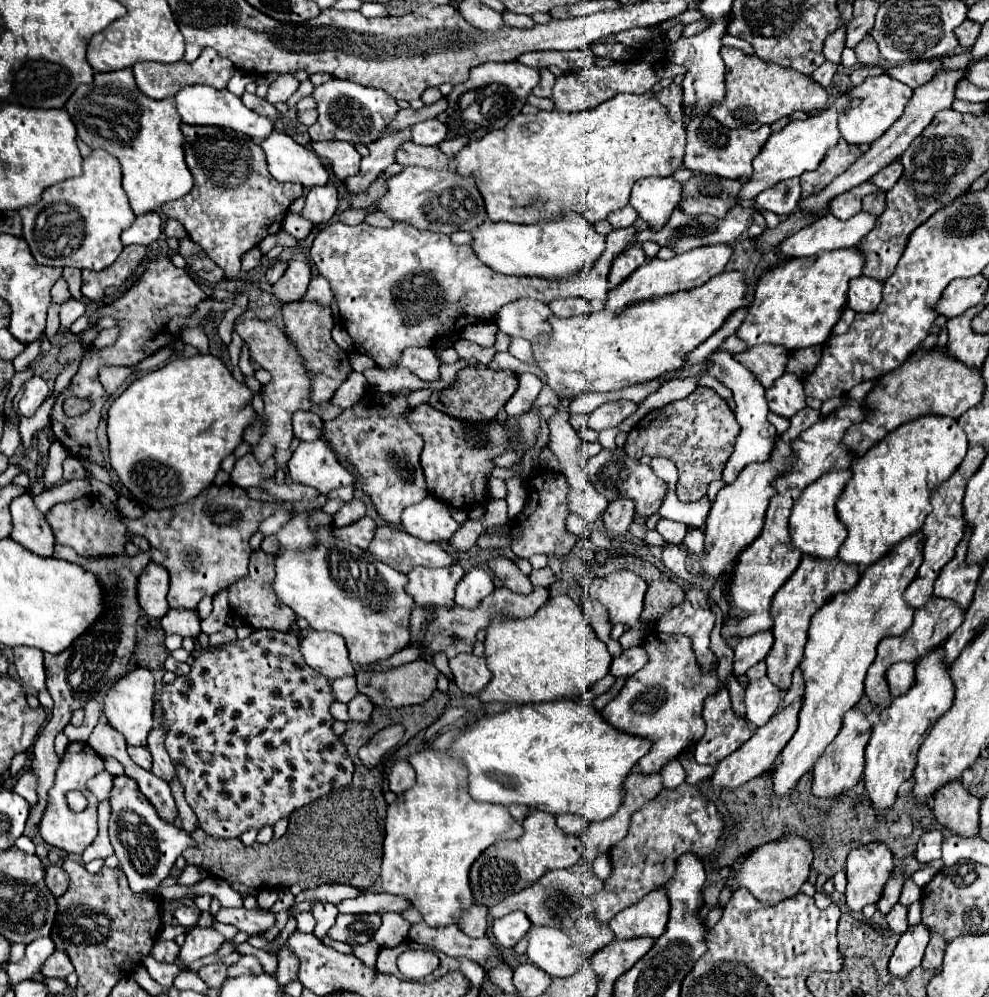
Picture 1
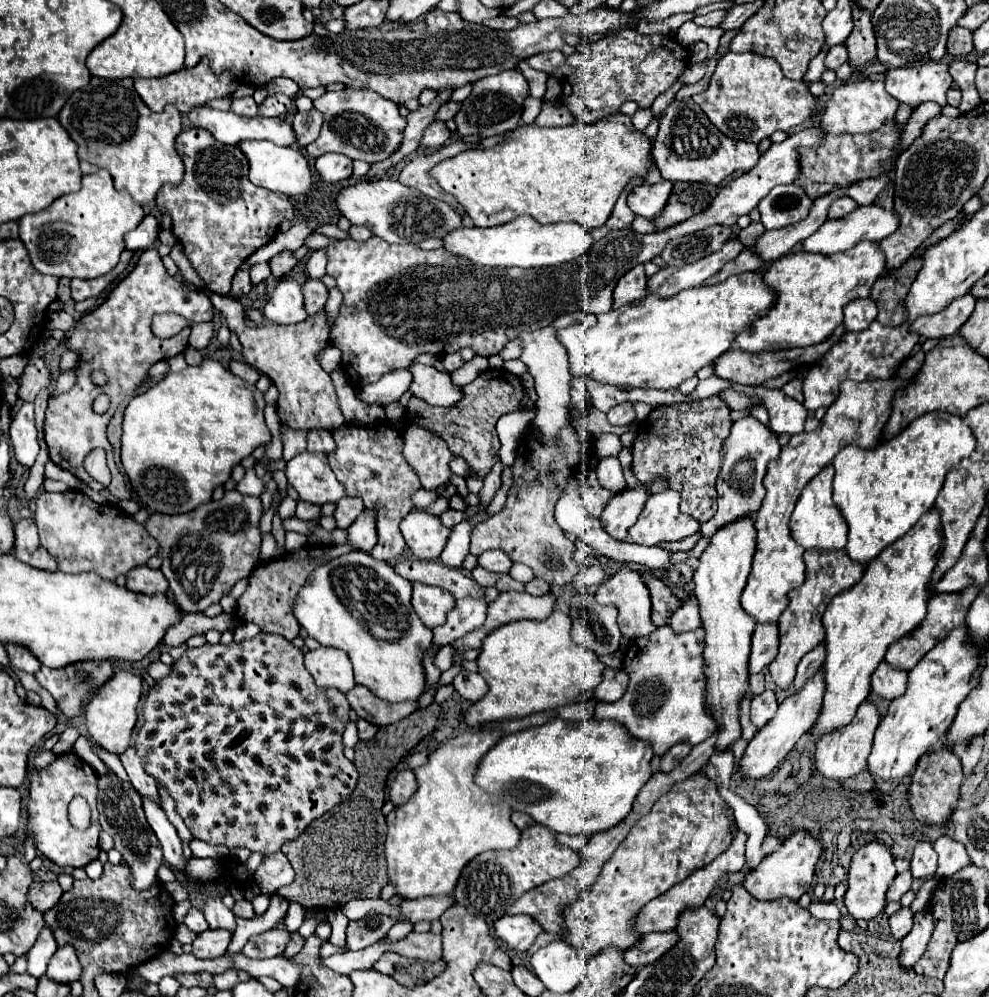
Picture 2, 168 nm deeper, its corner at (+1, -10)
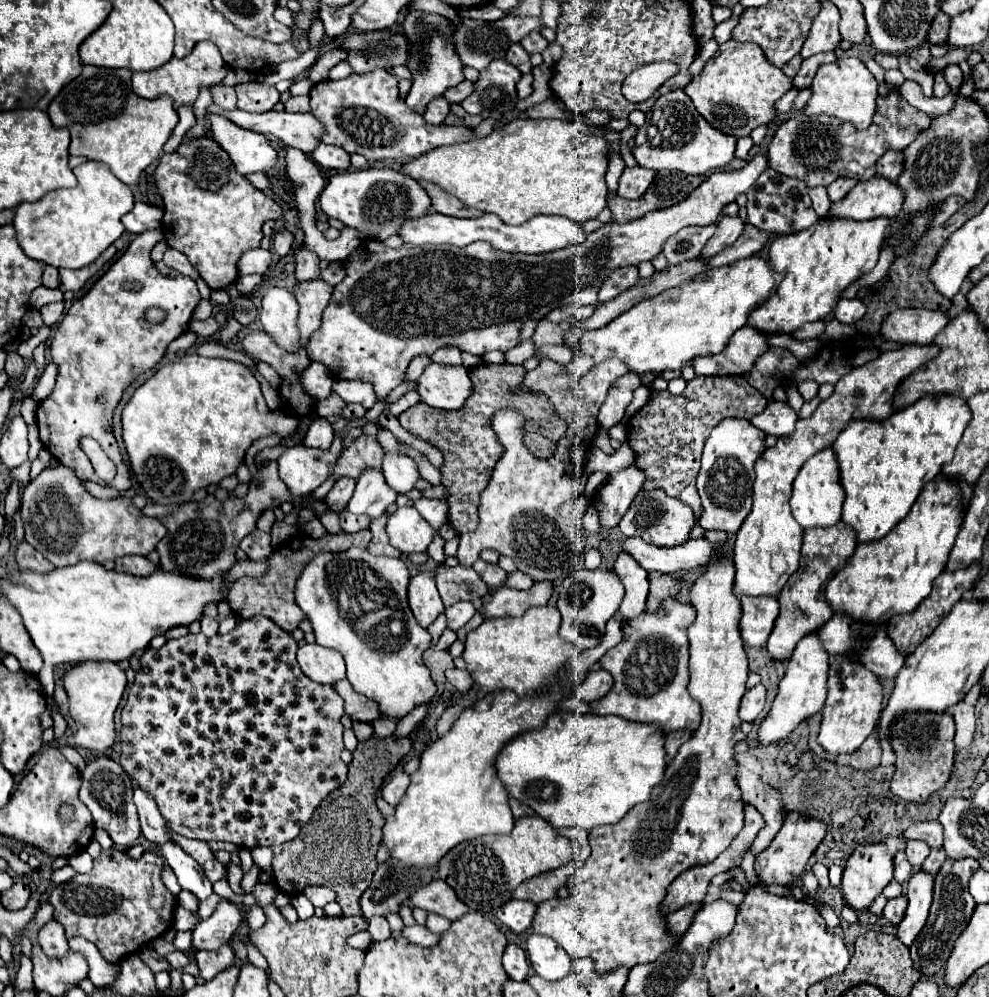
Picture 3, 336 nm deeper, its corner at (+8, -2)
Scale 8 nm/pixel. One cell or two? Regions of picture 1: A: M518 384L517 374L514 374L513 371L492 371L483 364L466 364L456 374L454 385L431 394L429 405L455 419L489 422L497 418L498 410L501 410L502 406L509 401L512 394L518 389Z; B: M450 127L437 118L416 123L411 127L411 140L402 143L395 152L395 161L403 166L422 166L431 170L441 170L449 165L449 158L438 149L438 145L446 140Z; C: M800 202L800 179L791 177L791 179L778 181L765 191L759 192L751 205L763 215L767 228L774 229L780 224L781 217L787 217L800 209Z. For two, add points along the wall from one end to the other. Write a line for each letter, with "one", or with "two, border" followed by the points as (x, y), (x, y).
A: one
B: two, border (410, 140), (422, 145), (437, 146)
C: two, border (754, 202), (775, 212), (780, 217)

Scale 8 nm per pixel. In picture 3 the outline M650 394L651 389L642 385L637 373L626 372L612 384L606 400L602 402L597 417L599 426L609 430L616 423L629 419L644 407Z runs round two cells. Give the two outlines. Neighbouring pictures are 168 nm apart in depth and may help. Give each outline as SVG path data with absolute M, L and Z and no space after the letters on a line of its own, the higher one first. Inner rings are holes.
M626 372L612 384L606 400L602 402L599 409L597 421L601 428L609 430L610 427L625 419L625 411L632 402L635 389L640 385L642 385L640 376L631 372Z
M640 385L637 389L635 389L633 393L632 402L628 405L628 408L625 411L625 419L629 419L630 416L635 415L636 412L640 411L642 407L647 403L648 398L650 397L651 389L648 387L644 387L644 385Z

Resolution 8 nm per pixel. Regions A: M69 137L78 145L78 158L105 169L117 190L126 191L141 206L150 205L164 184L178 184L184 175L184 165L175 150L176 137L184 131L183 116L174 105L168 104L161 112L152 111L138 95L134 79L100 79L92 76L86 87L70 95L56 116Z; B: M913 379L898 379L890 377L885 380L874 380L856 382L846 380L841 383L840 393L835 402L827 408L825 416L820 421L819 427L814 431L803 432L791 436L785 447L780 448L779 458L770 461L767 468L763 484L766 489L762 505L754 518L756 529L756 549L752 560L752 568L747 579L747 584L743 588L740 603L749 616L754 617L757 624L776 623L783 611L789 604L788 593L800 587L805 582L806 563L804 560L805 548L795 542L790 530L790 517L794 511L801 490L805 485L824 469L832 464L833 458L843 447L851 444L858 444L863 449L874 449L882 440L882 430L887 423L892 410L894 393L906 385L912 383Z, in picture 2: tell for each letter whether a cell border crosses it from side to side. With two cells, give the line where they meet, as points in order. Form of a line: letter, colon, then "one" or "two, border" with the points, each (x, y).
A: one
B: one

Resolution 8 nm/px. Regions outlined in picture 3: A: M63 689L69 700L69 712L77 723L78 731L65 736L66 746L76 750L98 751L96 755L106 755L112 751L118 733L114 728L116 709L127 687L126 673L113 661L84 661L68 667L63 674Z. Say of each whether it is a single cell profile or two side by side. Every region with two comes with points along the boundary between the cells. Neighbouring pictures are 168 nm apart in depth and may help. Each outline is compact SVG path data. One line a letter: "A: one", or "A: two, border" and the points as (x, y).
A: one

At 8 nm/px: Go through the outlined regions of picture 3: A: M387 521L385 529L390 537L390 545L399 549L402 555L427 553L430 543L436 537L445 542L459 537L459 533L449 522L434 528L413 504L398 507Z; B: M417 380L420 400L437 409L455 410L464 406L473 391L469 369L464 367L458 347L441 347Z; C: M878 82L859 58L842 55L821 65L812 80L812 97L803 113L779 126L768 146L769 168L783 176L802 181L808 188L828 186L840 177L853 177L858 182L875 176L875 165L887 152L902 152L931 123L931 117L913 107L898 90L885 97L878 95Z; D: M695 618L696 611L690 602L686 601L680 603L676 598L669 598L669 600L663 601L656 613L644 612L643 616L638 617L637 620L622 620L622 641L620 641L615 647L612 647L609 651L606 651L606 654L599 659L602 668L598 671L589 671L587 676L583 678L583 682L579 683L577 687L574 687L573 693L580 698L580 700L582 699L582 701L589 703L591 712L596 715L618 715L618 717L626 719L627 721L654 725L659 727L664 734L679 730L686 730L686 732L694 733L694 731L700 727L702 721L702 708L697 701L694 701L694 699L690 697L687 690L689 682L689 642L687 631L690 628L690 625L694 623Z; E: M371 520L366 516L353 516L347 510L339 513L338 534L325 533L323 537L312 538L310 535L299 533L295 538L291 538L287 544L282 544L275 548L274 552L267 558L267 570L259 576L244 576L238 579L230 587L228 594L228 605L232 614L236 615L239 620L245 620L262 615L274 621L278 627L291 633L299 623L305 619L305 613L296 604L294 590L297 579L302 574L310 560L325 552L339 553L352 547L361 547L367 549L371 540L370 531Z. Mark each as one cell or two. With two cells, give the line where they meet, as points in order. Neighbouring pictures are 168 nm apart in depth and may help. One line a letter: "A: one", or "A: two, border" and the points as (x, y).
A: one
B: two, border (432, 362), (447, 364), (462, 364)
C: two, border (878, 95), (872, 122), (862, 129), (855, 128), (847, 120), (835, 116), (803, 113)
D: two, border (602, 668), (611, 675), (613, 679), (612, 687), (606, 694), (595, 698), (589, 703)
E: two, border (368, 528), (361, 528), (353, 532), (340, 531)

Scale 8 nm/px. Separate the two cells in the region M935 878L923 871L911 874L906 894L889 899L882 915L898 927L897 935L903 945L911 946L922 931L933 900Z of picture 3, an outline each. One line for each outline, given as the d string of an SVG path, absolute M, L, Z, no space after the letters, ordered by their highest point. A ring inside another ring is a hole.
M923 871L911 874L906 891L907 909L902 922L897 926L897 935L903 945L911 946L922 931L933 900L935 878Z
M905 895L889 899L886 903L882 915L894 926L902 922L907 909L907 898Z

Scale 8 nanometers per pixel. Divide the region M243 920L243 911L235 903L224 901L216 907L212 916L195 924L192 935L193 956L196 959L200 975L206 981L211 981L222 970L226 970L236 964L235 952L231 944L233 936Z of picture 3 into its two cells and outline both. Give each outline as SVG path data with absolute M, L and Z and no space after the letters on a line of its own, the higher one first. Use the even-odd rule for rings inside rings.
M230 901L220 903L212 916L195 924L191 931L192 951L214 951L224 943L231 943L242 921L241 907Z
M224 943L214 951L193 951L200 975L206 981L211 981L222 970L226 970L236 964L235 952L231 943Z

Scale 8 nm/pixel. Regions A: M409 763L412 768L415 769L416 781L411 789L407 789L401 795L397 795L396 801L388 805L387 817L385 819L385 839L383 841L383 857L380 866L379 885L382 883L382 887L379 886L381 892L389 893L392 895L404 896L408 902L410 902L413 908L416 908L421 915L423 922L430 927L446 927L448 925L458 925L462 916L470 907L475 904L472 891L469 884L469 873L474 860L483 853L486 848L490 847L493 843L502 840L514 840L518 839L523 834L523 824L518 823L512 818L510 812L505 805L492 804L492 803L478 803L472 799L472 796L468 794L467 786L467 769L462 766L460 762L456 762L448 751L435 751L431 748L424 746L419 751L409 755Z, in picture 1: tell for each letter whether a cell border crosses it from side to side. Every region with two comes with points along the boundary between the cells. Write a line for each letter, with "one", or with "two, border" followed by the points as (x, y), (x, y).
A: one

